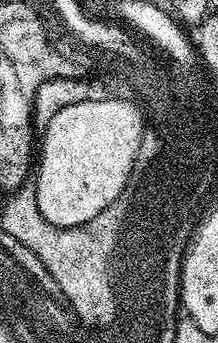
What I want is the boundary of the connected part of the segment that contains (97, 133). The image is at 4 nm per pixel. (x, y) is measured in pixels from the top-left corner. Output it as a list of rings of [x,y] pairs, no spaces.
[[[91,96],[86,102],[72,104],[61,112],[56,112],[52,124],[46,126],[40,138],[42,163],[37,163],[38,178],[36,177],[34,182],[36,204],[44,220],[57,226],[79,226],[92,220],[92,216],[100,216],[100,212],[104,212],[104,208],[108,208],[120,196],[127,180],[130,179],[140,148],[143,127],[143,111],[134,102],[122,96],[116,98]]]

